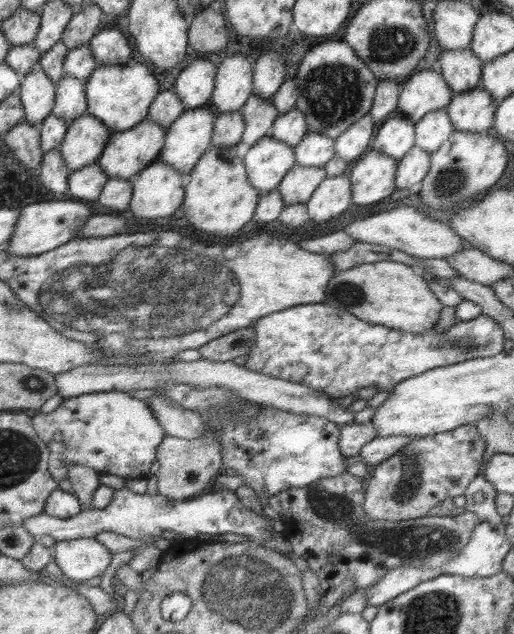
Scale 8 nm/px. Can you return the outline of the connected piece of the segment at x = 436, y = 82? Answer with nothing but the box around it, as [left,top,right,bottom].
[396,69,453,123]

